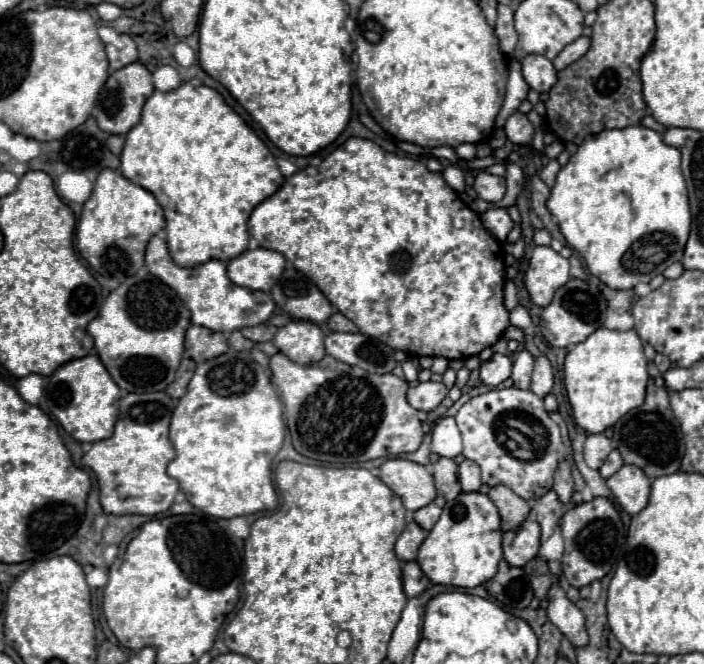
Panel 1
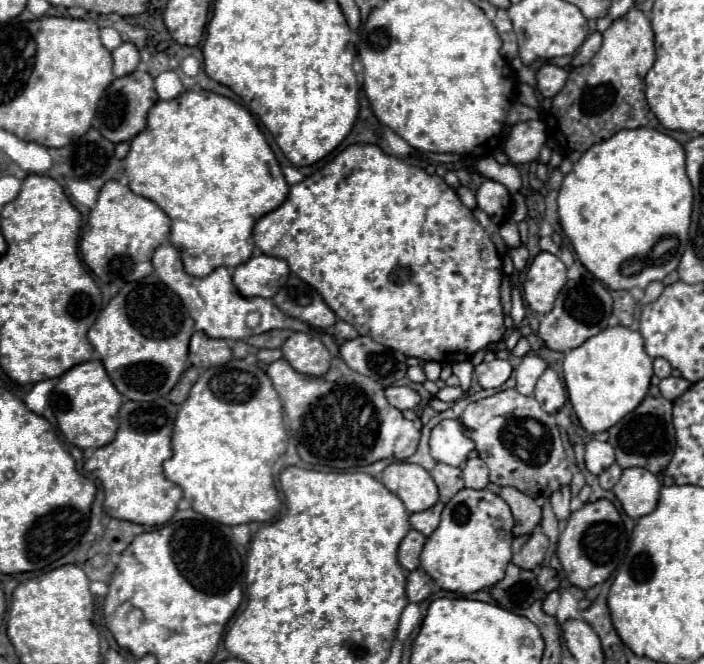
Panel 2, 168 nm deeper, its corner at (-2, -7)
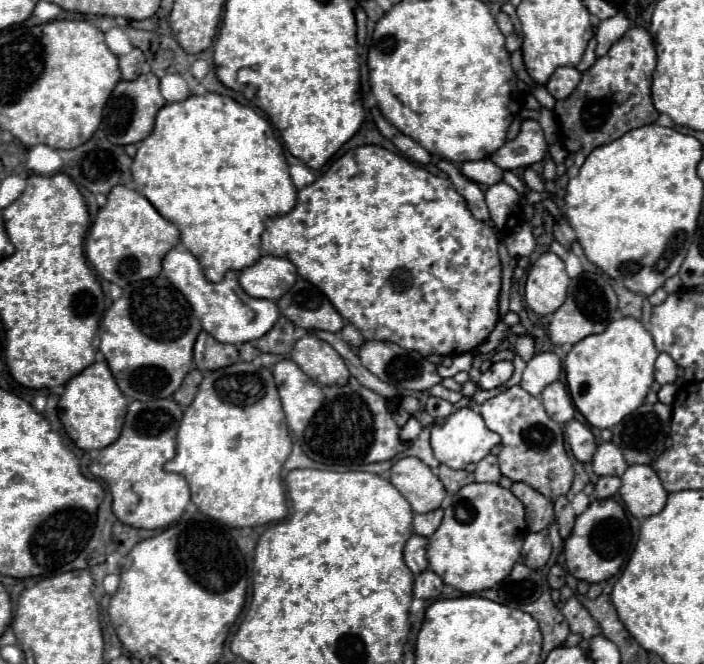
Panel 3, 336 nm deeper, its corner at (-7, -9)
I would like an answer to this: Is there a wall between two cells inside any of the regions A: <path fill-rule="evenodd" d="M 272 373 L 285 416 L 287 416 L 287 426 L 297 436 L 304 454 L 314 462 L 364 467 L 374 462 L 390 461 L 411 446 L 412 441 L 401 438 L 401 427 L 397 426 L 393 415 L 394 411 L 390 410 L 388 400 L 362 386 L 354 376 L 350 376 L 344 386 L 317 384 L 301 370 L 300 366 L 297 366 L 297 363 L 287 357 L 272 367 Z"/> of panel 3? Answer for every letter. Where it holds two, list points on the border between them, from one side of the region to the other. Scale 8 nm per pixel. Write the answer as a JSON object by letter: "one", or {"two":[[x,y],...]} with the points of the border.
{"A":"one"}

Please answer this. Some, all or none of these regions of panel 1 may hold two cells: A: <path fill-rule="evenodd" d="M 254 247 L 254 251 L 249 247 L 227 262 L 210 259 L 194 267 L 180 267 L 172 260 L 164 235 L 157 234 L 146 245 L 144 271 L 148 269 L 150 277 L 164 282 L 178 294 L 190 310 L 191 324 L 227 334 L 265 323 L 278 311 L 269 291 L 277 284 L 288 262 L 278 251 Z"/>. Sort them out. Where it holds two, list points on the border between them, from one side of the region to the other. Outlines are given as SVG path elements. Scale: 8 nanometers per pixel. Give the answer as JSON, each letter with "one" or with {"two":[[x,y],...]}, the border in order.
{"A":{"two":[[227,262],[226,274],[233,282],[252,290],[268,292]]}}

